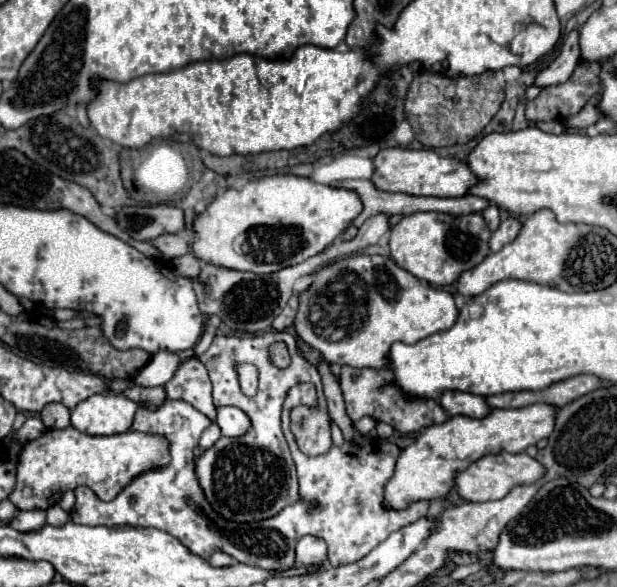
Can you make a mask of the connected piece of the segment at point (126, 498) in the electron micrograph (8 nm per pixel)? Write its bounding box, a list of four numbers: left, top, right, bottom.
[70,382,430,570]

